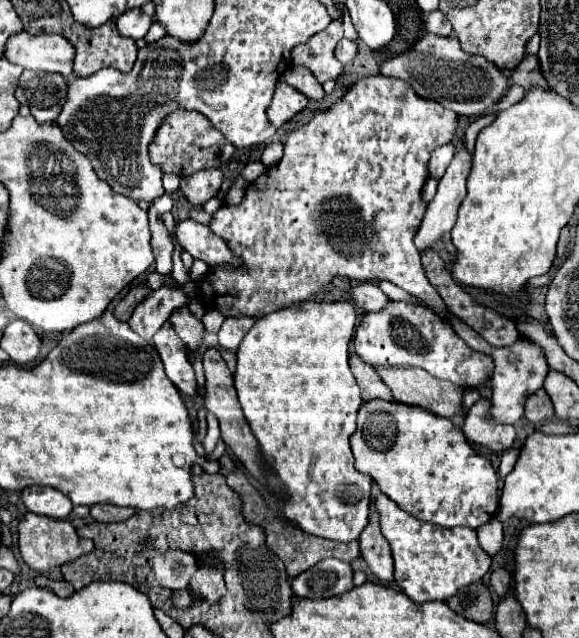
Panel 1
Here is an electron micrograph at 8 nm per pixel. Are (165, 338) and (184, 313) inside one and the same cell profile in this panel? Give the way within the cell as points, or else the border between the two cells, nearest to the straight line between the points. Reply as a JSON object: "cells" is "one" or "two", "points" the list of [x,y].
{"cells":"two","points":[[168,320],[173,325],[174,331],[178,334],[178,337],[183,338],[183,342],[185,343],[185,346],[187,348]]}

